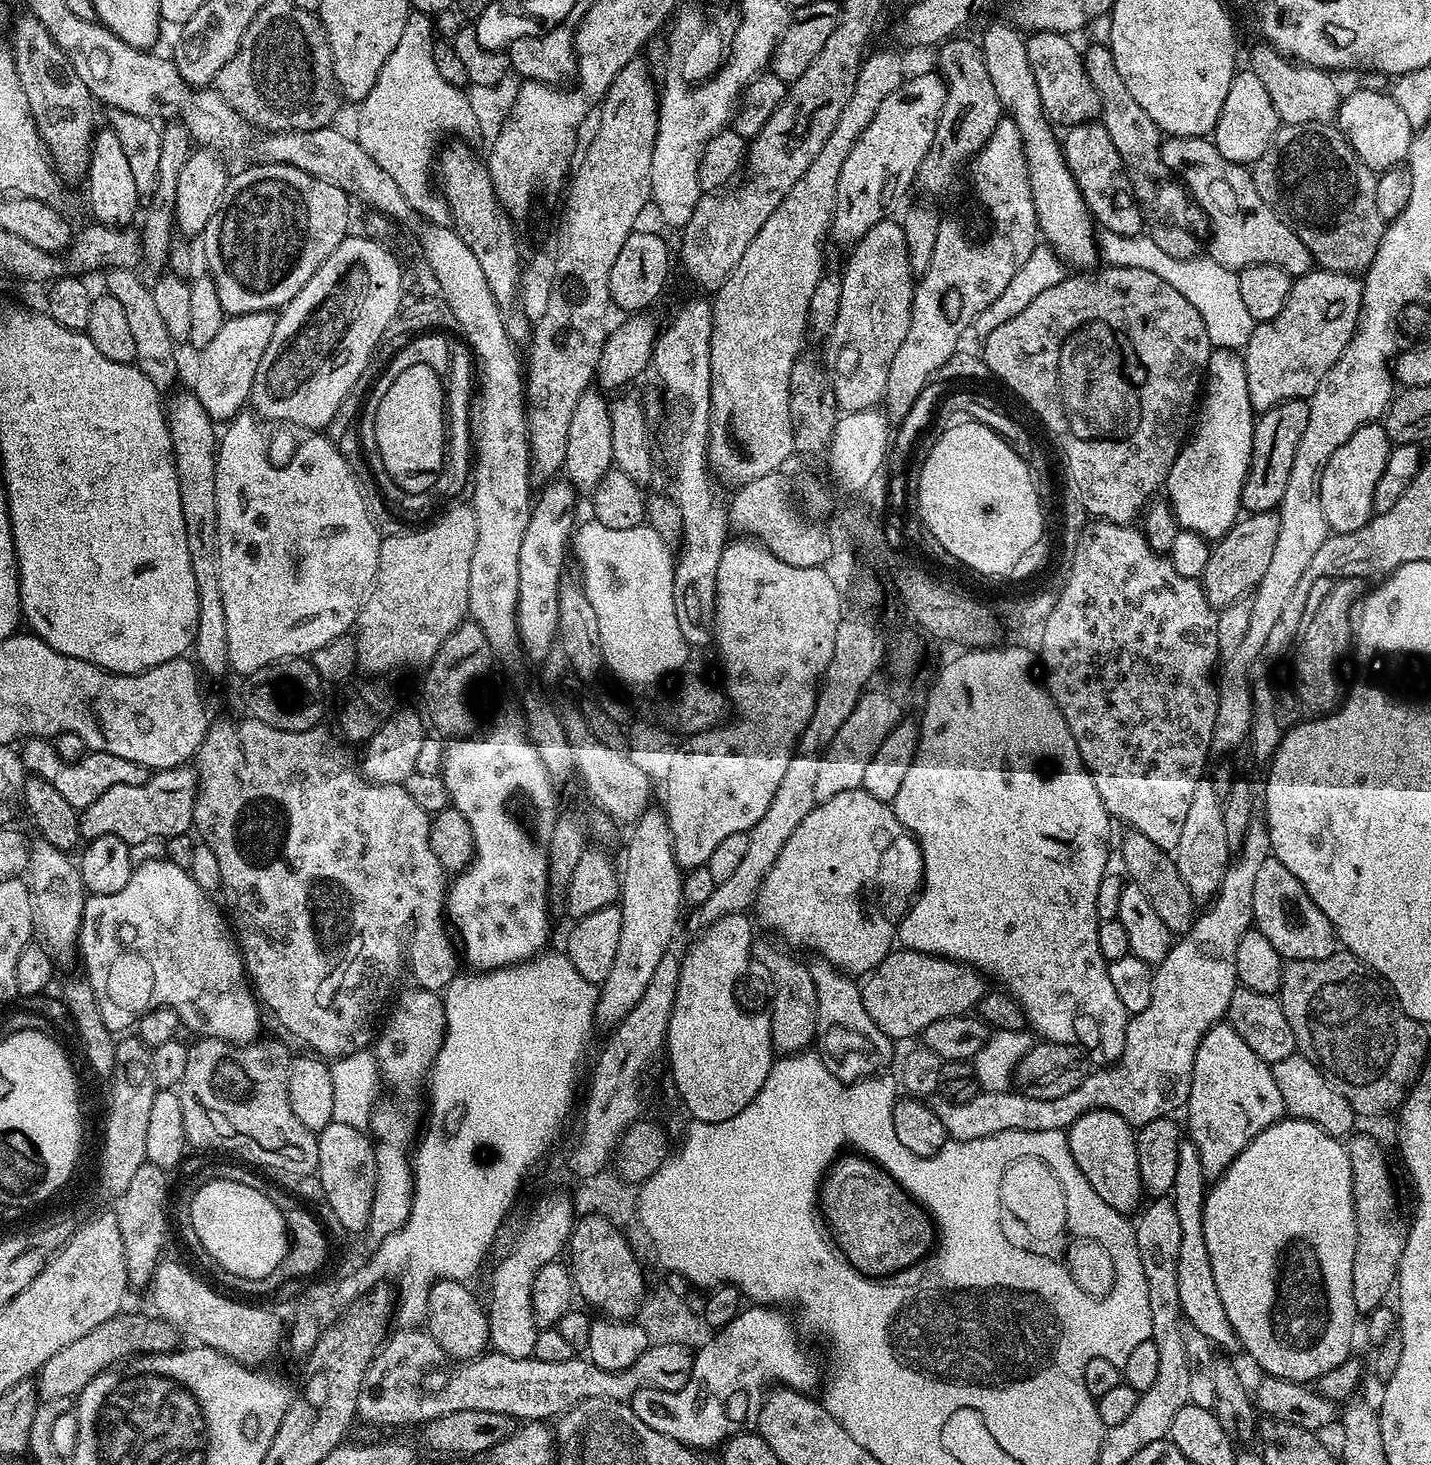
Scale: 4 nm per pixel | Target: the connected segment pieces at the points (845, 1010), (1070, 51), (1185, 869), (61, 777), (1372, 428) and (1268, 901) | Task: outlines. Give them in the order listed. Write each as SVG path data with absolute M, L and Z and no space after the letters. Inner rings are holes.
M816 958L813 961L808 964L808 969L818 994L814 1048L826 1070L830 1070L834 1078L851 1082L887 1069L884 1067L892 1060L894 1044L886 1034L882 1034L882 1030L878 1030L878 1026L874 1026L870 1014L866 1014L860 993L861 985L827 960Z
M1033 32L1026 40L1026 58L1030 58L1030 70L1034 70L1034 82L1038 82L1038 98L1042 98L1044 115L1056 126L1086 124L1100 116L1098 93L1083 69L1081 49L1068 40L1062 32Z
M1205 778L1198 782L1198 787L1194 790L1194 799L1190 801L1190 811L1186 814L1182 838L1178 838L1178 846L1174 849L1178 874L1182 882L1186 882L1193 901L1196 902L1200 900L1208 902L1215 897L1230 863L1230 851L1223 821L1222 796L1220 792L1218 794L1212 789L1210 780Z
M29 738L23 741L22 748L24 764L29 768L27 771L50 782L70 806L77 810L90 806L90 802L98 802L98 798L102 798L102 794L106 794L110 786L138 786L146 782L150 775L149 769L142 767L138 762L130 762L126 758L118 758L105 752L89 751L82 762L63 760L56 752L54 744L44 738Z
M1380 422L1364 424L1354 430L1354 434L1350 434L1350 438L1346 438L1346 442L1334 450L1320 479L1322 514L1326 514L1326 522L1333 533L1353 532L1366 526L1372 519L1374 486L1378 486L1378 478L1382 478L1382 470L1386 470L1389 451L1390 441Z
M1270 855L1258 869L1254 877L1254 927L1274 945L1274 950L1285 961L1290 960L1321 960L1330 958L1338 950L1336 932L1331 922L1318 910L1314 898L1306 894L1302 882L1282 866L1276 857Z

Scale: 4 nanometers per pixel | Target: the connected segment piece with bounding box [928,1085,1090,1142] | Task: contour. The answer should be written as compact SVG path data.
M1080 1085L1059 1098L1046 1099L1032 1098L1015 1090L1009 1090L1009 1092L984 1092L984 1090L980 1090L968 1102L954 1103L952 1100L947 1100L937 1094L929 1097L928 1103L934 1110L934 1114L941 1119L942 1126L946 1127L949 1137L953 1141L967 1142L1010 1129L1067 1131L1068 1126L1072 1125L1082 1113L1090 1110L1088 1104L1078 1103L1085 1091L1085 1087Z

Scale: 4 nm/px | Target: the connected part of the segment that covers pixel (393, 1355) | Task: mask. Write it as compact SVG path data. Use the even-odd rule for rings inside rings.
M416 1328L397 1330L385 1339L376 1357L364 1375L364 1381L358 1394L356 1415L361 1421L369 1420L372 1424L417 1424L423 1426L428 1421L442 1414L454 1414L454 1410L494 1410L512 1417L516 1422L548 1422L564 1415L568 1409L584 1400L623 1400L631 1401L632 1395L639 1388L657 1392L680 1392L682 1386L692 1373L693 1349L686 1344L654 1344L649 1343L648 1349L641 1351L631 1361L629 1368L599 1368L587 1359L573 1358L566 1362L542 1362L535 1358L515 1360L495 1350L485 1351L473 1360L459 1362L446 1355L442 1346L434 1342L427 1331Z

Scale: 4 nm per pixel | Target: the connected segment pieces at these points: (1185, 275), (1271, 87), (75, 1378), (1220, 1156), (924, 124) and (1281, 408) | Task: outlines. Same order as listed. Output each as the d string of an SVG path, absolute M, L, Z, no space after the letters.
M1101 231L1098 236L1098 256L1109 268L1150 270L1150 274L1162 278L1162 282L1170 282L1170 286L1174 286L1174 290L1178 290L1178 294L1182 294L1182 298L1202 314L1213 348L1243 350L1250 342L1254 321L1242 302L1242 293L1238 291L1239 275L1231 268L1218 266L1211 256L1197 254L1188 260L1174 258L1166 254L1150 234L1127 236L1106 231Z
M1267 42L1260 45L1248 56L1247 67L1262 81L1270 102L1278 114L1281 125L1285 124L1326 124L1337 119L1340 110L1342 91L1336 85L1331 71L1323 68L1312 68L1284 56Z
M121 1314L112 1320L102 1322L102 1326L90 1330L90 1334L82 1334L82 1338L78 1338L78 1342L70 1342L70 1346L58 1350L58 1354L54 1354L42 1367L40 1367L38 1377L35 1379L34 1383L39 1399L41 1401L67 1401L69 1398L79 1396L80 1391L86 1387L95 1376L102 1374L107 1368L111 1368L113 1364L118 1364L131 1357L150 1352L173 1351L173 1349L177 1347L177 1329L173 1328L172 1325L163 1318L155 1319L156 1320L151 1320L148 1316L127 1316L127 1314Z
M1221 1022L1209 1028L1194 1054L1194 1074L1186 1105L1187 1112L1187 1139L1197 1148L1204 1175L1218 1178L1232 1165L1234 1158L1238 1158L1238 1154L1246 1150L1246 1146L1258 1133L1285 1115L1286 1109L1282 1090L1278 1090L1278 1082L1272 1073L1272 1064L1260 1058L1230 1023Z
M924 72L921 76L909 75L904 83L898 85L882 106L878 106L870 126L862 130L858 142L854 142L850 154L846 154L842 174L838 174L830 223L831 239L833 237L845 246L857 244L866 230L880 220L889 219L891 208L901 207L900 199L907 194L908 187L913 187L922 158L926 158L926 150L930 150L934 142L948 89L944 77L932 72Z
M1284 400L1275 404L1268 412L1259 413L1252 439L1252 465L1248 468L1248 477L1242 490L1240 507L1245 513L1270 512L1279 509L1282 494L1286 494L1286 481L1290 479L1290 466L1294 466L1294 454L1298 454L1298 442L1302 442L1302 433L1306 431L1306 422L1310 419L1308 400Z

